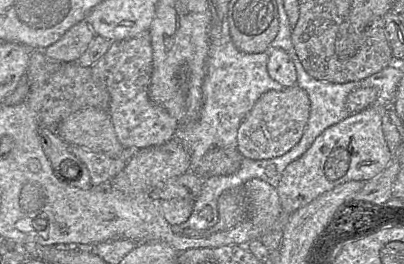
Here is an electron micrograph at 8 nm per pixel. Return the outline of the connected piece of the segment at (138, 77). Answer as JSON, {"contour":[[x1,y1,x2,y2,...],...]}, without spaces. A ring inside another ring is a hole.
{"contour":[[149,34,112,42,108,51,92,66,93,77,105,86,110,95,107,113,118,141,125,149,146,149,175,138,177,121,149,96,153,68,153,52]]}

